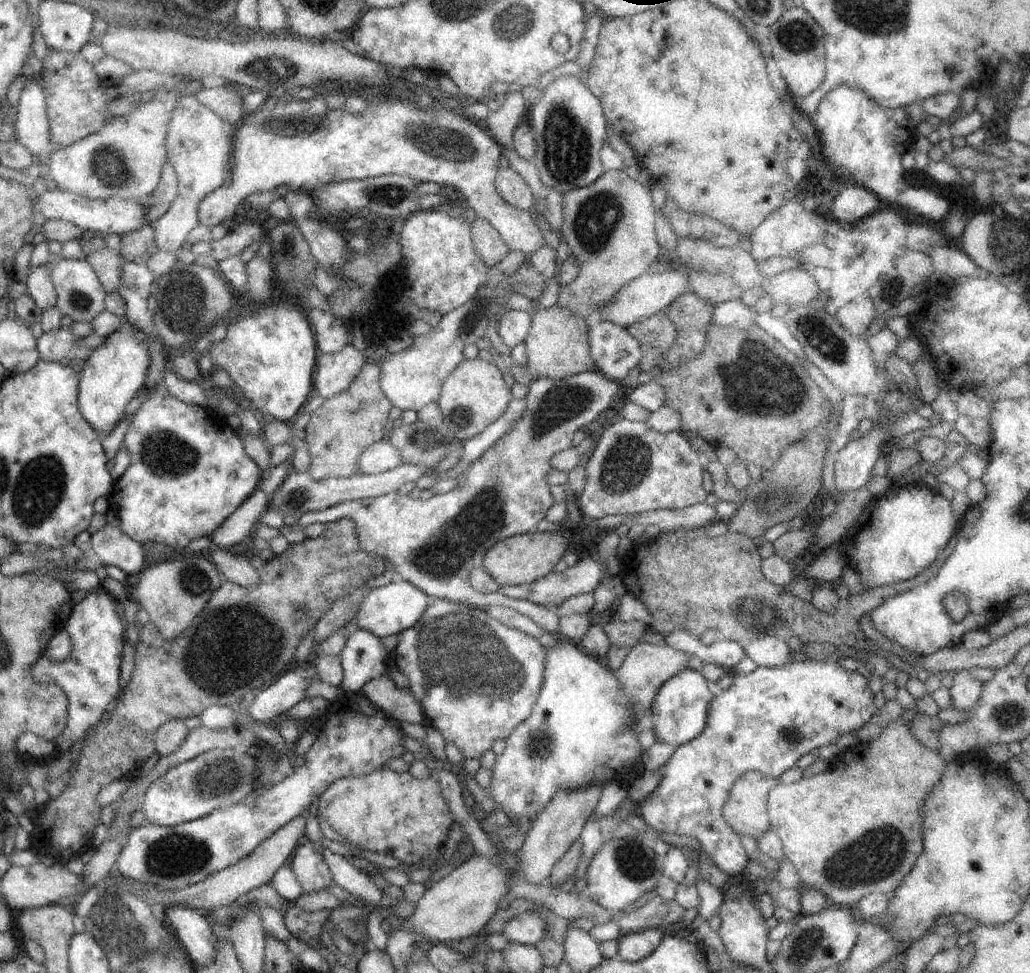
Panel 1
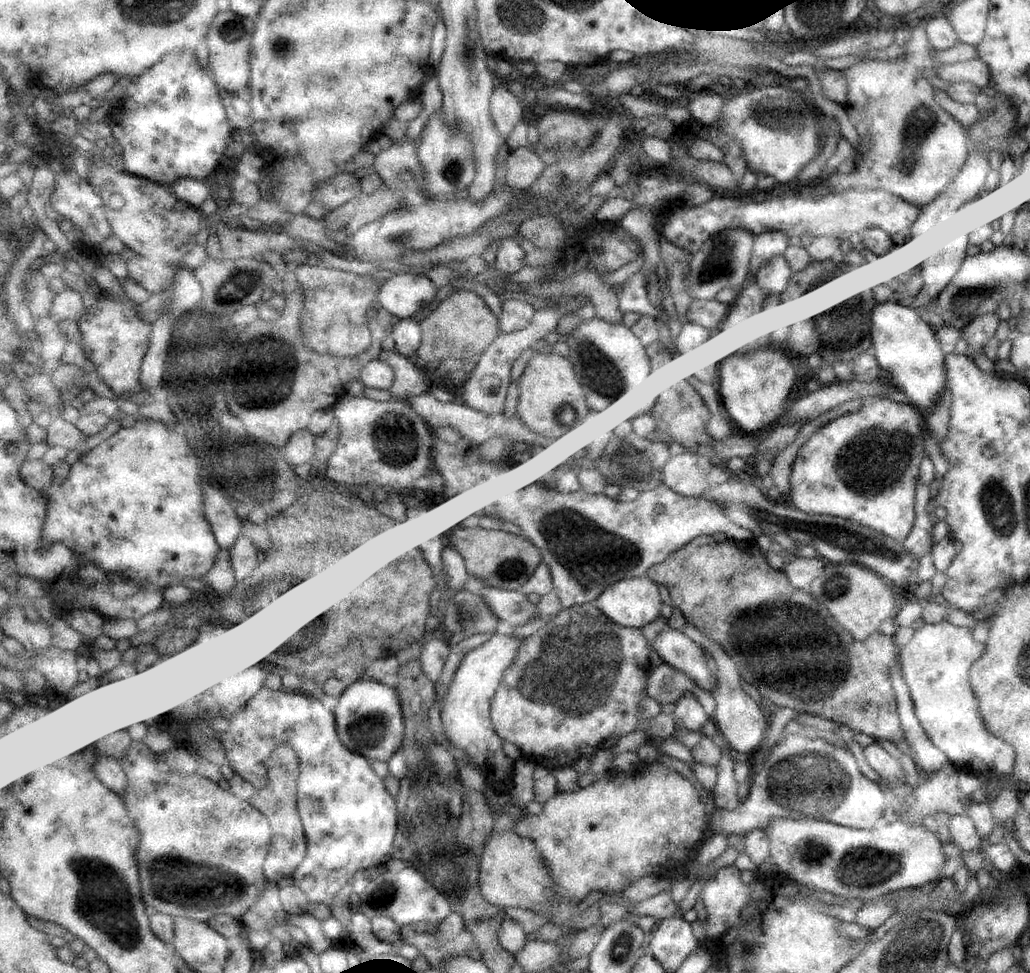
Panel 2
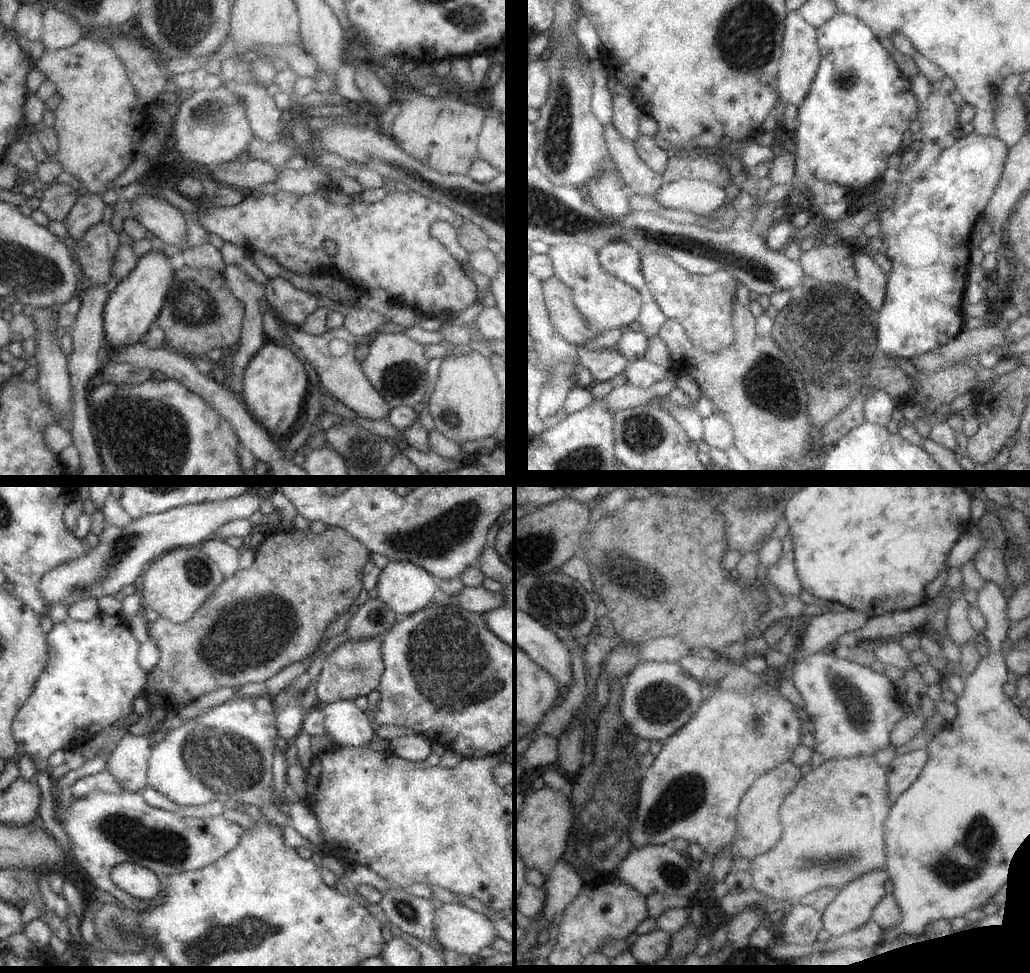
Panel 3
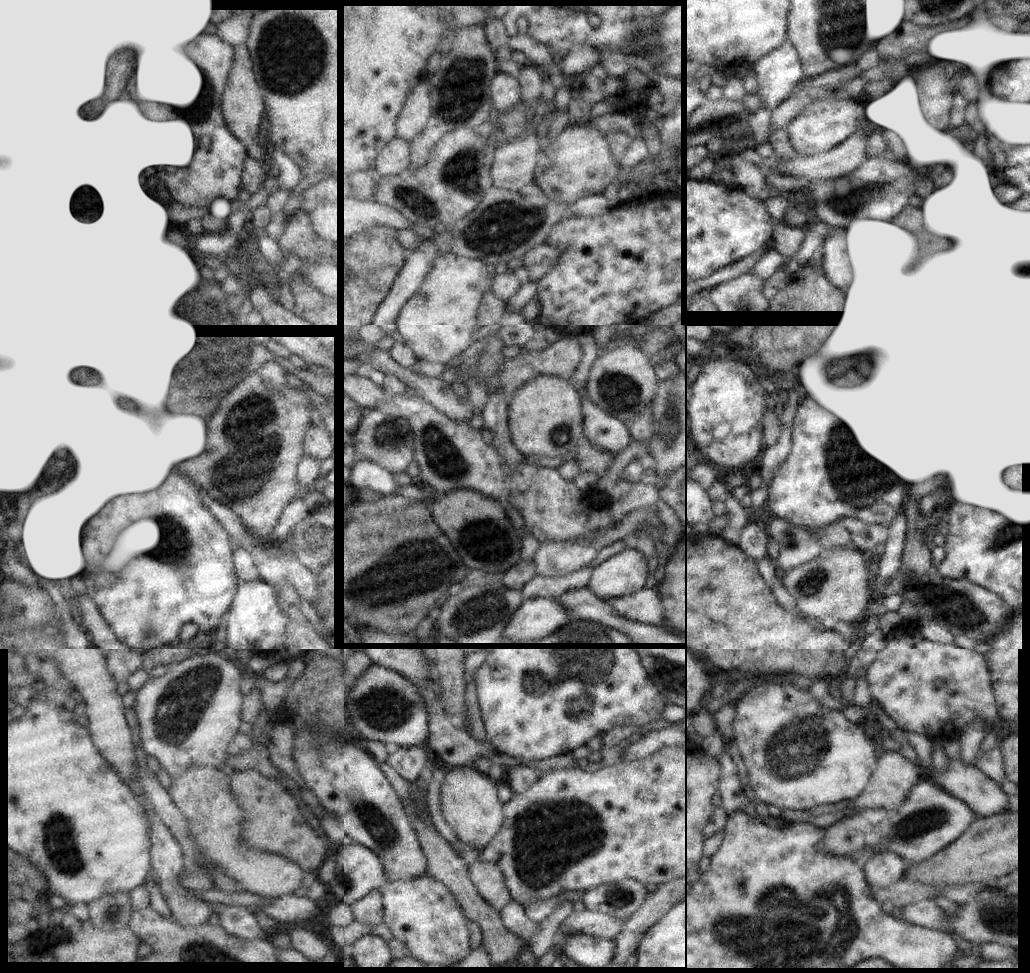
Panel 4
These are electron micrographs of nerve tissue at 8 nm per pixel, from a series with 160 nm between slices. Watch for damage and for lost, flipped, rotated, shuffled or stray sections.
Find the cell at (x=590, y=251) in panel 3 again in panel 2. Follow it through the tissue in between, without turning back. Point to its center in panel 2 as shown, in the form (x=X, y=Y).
(x=403, y=294)

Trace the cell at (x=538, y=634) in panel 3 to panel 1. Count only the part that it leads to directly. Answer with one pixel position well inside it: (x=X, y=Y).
(x=580, y=732)

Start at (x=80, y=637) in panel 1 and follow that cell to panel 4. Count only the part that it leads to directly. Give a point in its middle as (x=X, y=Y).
(x=927, y=685)

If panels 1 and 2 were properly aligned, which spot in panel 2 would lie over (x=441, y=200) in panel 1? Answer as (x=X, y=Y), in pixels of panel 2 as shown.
(x=581, y=187)

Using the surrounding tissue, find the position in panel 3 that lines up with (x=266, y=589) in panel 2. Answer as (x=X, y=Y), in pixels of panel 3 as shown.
(x=756, y=597)

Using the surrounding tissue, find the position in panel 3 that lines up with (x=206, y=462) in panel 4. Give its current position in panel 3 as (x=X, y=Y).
(x=825, y=432)

